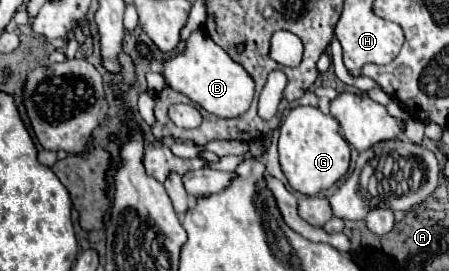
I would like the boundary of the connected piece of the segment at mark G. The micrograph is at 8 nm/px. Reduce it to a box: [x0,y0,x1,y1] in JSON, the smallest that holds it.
[279,107,351,195]

